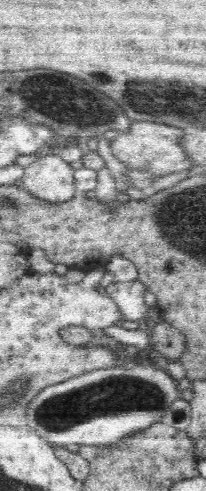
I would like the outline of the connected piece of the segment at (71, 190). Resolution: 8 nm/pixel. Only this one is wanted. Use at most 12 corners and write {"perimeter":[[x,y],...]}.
{"perimeter":[[55,151],[25,168],[22,188],[47,202],[78,195],[74,172]]}

